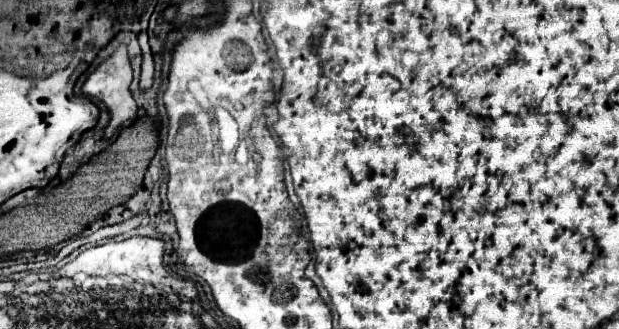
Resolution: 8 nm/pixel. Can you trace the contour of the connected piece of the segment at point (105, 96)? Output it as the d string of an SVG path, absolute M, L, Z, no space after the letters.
M119 45L115 55L109 57L95 73L91 73L83 85L83 93L103 101L111 113L105 139L111 139L119 125L127 119L133 119L137 113L137 103L129 91L131 79L133 71L129 65L127 47Z

